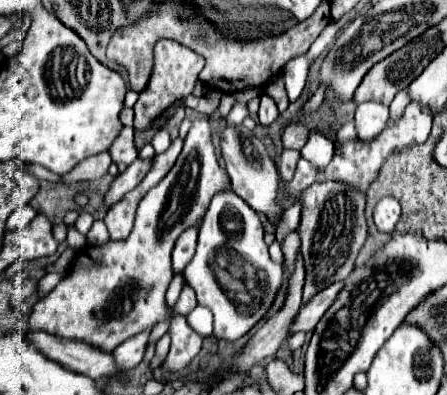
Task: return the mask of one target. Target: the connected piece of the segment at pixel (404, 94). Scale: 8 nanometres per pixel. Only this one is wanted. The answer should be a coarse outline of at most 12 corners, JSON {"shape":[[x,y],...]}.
{"shape":[[407,88],[396,94],[389,106],[389,116],[397,120],[410,102]]}

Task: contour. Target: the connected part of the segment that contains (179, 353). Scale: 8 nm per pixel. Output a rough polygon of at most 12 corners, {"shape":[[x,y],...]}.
{"shape":[[185,316],[171,320],[171,350],[165,368],[183,370],[201,350],[203,338]]}

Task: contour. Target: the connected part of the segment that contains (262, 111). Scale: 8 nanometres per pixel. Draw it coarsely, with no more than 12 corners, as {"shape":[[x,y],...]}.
{"shape":[[263,94],[259,124],[269,126],[277,120],[273,98]]}

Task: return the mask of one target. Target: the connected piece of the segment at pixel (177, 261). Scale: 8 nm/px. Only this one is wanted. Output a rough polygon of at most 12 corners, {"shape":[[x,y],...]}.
{"shape":[[197,228],[183,232],[173,248],[173,274],[183,274],[197,244]]}

